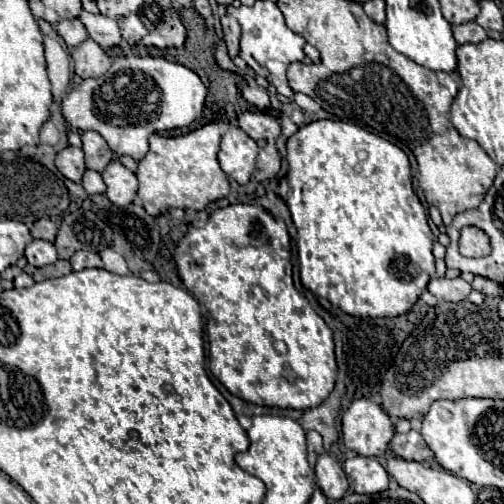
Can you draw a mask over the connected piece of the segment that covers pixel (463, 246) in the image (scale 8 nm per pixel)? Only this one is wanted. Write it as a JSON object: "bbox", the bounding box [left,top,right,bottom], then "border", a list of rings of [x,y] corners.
{"bbox":[459,226,491,258],"border":[[[465,226],[459,236],[459,252],[469,258],[487,256],[491,252],[489,236],[477,226]]]}

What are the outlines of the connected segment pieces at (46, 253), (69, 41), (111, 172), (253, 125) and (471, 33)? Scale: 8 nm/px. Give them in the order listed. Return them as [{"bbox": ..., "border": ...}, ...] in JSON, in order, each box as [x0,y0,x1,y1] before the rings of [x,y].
[{"bbox":[25,240,57,268],"border":[[[33,240],[31,244],[27,244],[25,248],[25,258],[29,260],[29,264],[43,268],[47,264],[57,262],[57,250],[51,242],[47,240]]]},{"bbox":[55,18,87,48],"border":[[[73,18],[73,20],[61,20],[57,26],[55,26],[57,34],[65,40],[65,44],[71,48],[71,46],[79,46],[83,40],[87,40],[87,30],[85,26],[79,22],[79,18]]]},{"bbox":[103,160,137,206],"border":[[[111,160],[103,172],[103,180],[107,184],[105,194],[115,206],[127,206],[137,196],[137,178],[119,160]]]},{"bbox":[239,112,281,140],"border":[[[243,112],[239,116],[239,128],[253,140],[277,138],[281,132],[277,120],[265,112]]]},{"bbox":[453,22,487,44],"border":[[[465,22],[459,26],[453,26],[453,36],[455,36],[457,44],[467,44],[467,42],[477,44],[477,42],[487,38],[487,32],[475,22]]]}]

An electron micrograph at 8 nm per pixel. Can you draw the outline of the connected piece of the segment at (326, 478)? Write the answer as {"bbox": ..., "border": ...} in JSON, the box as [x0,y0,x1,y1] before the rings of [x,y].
{"bbox":[315,454,347,500],"border":[[[321,454],[315,464],[315,480],[317,488],[329,498],[329,500],[341,500],[347,492],[347,476],[337,460],[333,460],[329,454]]]}

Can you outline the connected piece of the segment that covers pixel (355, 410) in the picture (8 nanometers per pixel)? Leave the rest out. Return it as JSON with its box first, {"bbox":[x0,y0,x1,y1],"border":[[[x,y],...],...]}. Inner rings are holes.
{"bbox":[341,398,393,456],"border":[[[367,398],[355,400],[341,418],[343,444],[359,456],[383,456],[393,438],[391,418]]]}

